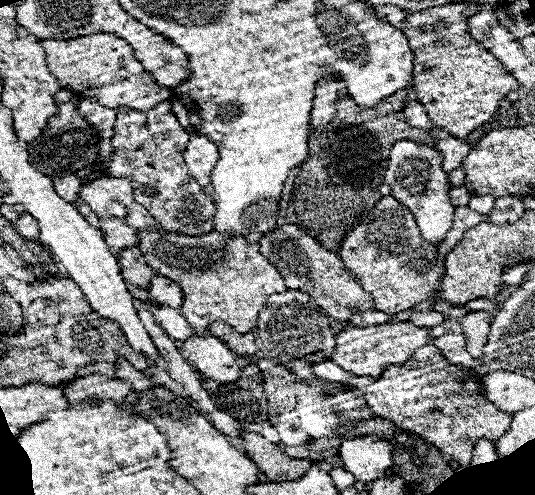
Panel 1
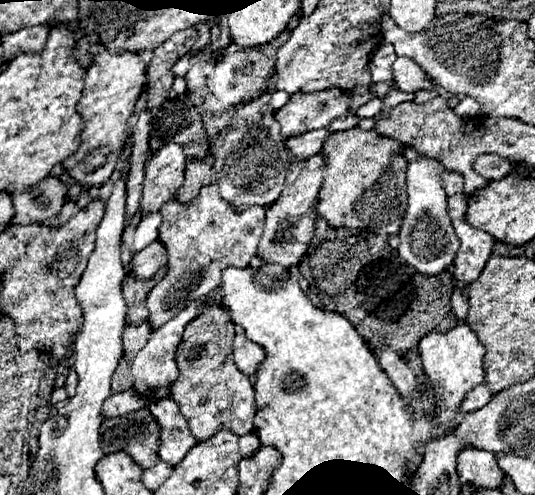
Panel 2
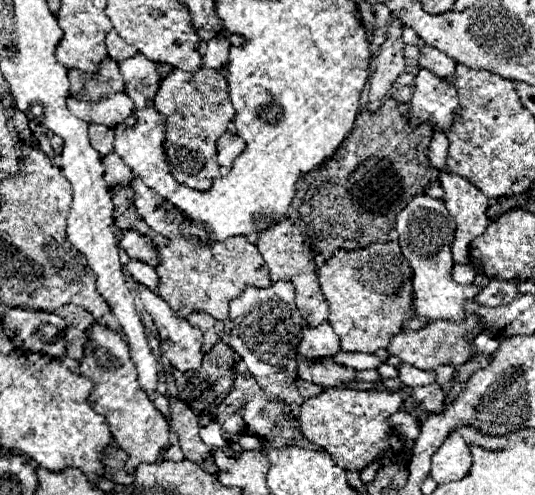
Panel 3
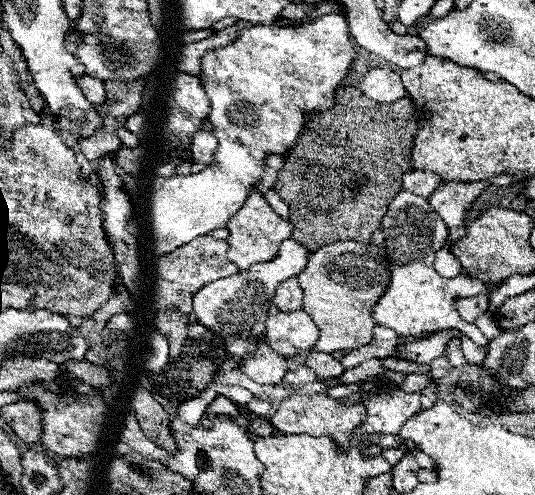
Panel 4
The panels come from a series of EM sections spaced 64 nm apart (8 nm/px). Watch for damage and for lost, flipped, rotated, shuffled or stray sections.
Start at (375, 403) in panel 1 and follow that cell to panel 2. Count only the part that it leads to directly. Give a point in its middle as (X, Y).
(329, 48)

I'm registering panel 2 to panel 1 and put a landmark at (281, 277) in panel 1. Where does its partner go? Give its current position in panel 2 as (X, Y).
(264, 215)

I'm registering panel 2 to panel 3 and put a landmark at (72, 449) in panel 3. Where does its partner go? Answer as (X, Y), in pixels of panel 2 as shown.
(40, 81)

